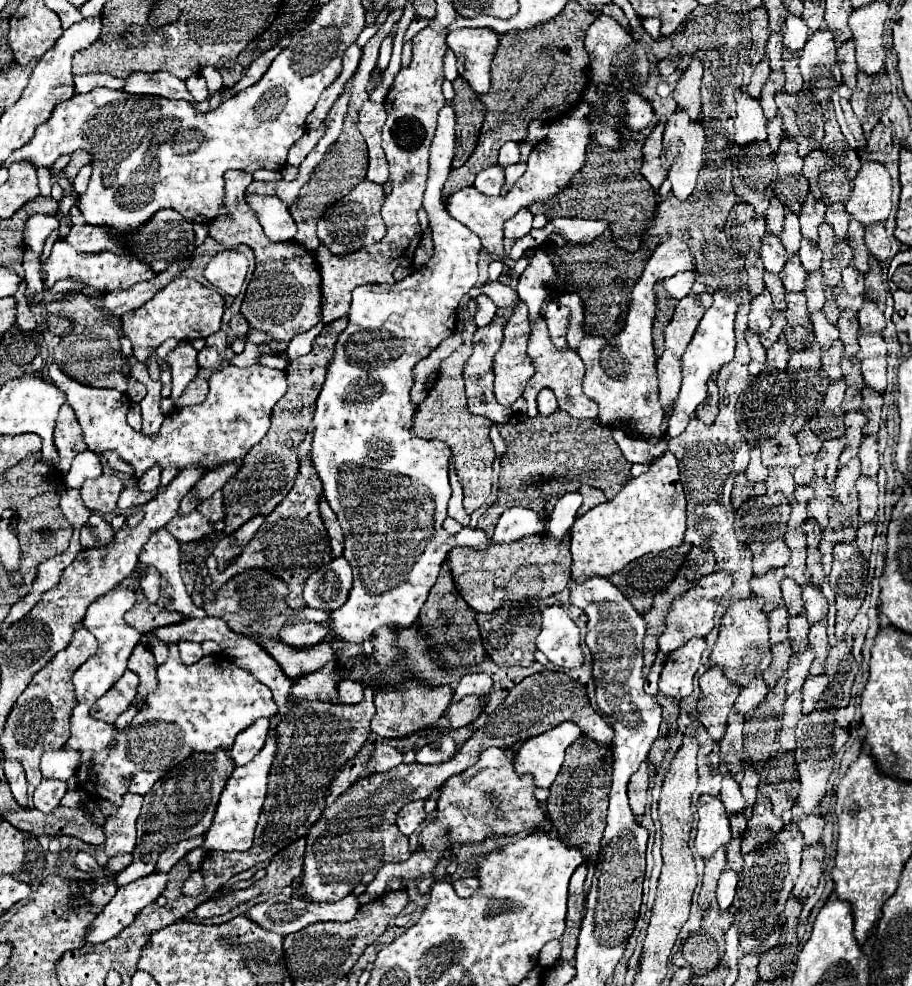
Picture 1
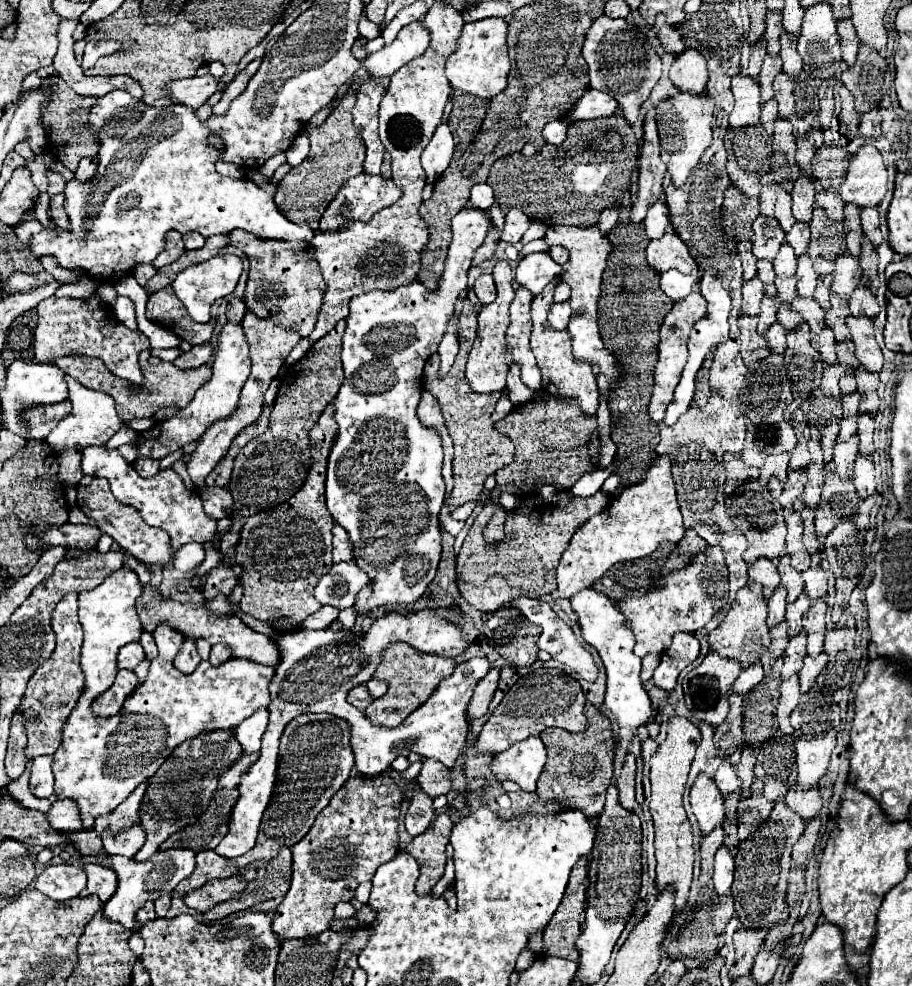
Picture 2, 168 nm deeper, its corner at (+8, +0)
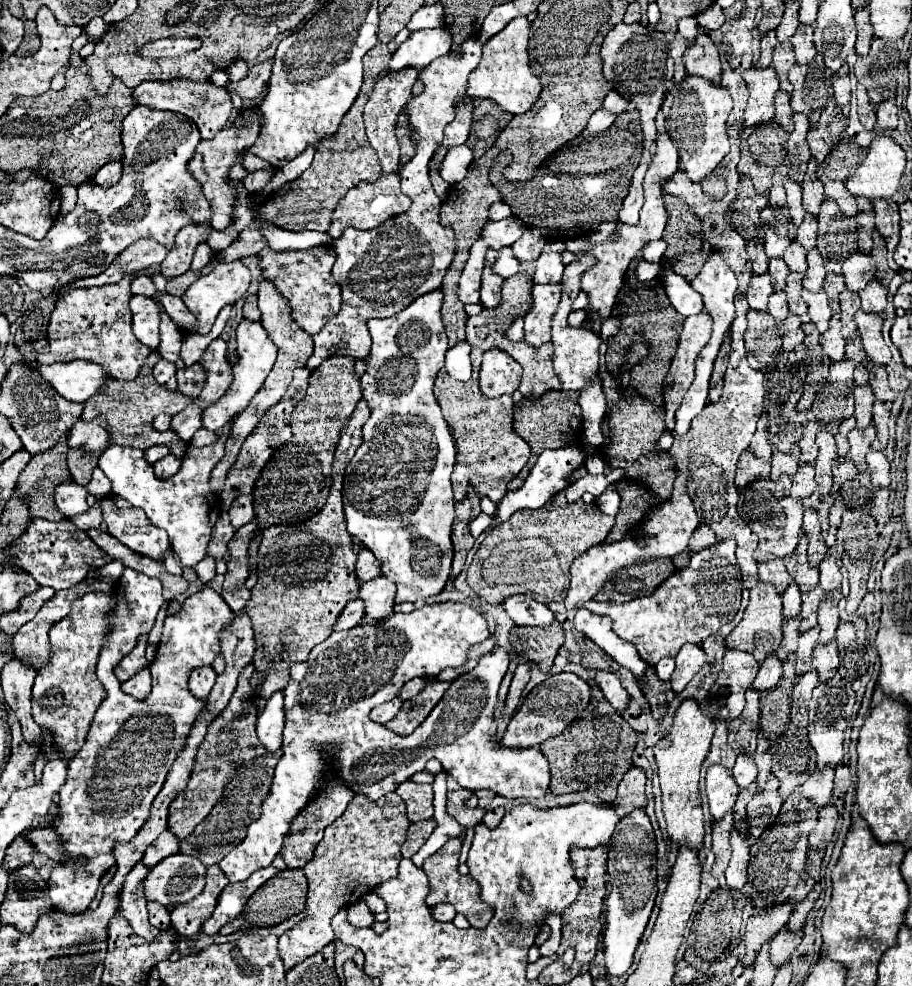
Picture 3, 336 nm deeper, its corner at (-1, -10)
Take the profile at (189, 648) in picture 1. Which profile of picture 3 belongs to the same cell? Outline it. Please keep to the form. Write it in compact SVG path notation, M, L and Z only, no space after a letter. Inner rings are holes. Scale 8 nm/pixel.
M200 666L200 668L194 668L190 672L190 692L196 696L196 698L206 698L214 686L214 678L216 678L216 672L212 670L212 666Z

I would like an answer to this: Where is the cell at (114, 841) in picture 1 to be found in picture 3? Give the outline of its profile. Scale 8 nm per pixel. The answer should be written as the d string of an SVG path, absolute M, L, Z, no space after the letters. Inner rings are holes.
M166 830L166 832L162 832L160 838L154 840L152 846L148 846L148 850L144 852L144 856L142 856L140 862L142 862L144 866L152 868L152 866L156 866L162 858L166 858L166 856L170 856L170 854L176 854L176 852L178 852L178 840L174 838L174 834L170 834L170 830Z

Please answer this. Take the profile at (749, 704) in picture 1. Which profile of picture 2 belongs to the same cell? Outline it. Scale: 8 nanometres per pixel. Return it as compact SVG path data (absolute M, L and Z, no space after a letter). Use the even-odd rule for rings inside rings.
M753 662L749 668L743 668L743 672L739 674L739 678L735 680L733 684L733 692L735 694L747 694L755 684L759 684L763 680L765 672L763 672L763 666L761 662Z

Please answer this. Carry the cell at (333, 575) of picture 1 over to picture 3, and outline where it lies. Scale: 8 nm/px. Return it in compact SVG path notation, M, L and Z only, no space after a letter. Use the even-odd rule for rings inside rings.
M384 576L362 582L358 584L356 590L356 598L364 602L364 614L374 620L382 620L388 614L392 614L394 594L396 594L396 586Z

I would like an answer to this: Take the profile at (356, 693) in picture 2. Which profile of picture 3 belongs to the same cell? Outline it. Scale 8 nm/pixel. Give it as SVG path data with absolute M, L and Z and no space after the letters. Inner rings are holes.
M400 698L388 700L388 702L376 706L376 708L370 712L370 720L378 722L378 724L384 724L384 722L388 722L390 718L396 716L396 712L400 710L400 706L402 706L402 700L400 700Z

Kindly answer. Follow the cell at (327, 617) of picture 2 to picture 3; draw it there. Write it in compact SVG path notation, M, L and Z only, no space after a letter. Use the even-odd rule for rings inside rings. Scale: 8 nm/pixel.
M352 600L352 602L346 604L342 614L338 616L338 620L336 620L332 630L350 630L350 628L354 628L362 620L362 616L364 616L362 614L362 602Z

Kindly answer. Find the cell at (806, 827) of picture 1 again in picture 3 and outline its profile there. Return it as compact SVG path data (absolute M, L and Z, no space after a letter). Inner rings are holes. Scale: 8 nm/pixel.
M822 768L814 772L802 786L802 794L812 800L818 808L824 808L830 804L832 798L832 780L834 780L834 768Z

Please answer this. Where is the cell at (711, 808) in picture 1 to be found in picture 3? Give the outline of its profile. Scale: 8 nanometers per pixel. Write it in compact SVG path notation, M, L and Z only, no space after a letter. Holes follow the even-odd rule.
M710 766L706 774L706 796L712 818L718 822L726 812L734 808L738 786L734 786L734 778L730 778L730 770L722 766Z

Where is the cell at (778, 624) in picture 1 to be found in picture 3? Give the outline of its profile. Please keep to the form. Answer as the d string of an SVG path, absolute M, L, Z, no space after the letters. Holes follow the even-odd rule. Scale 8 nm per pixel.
M790 582L790 586L786 588L782 600L784 600L784 612L782 612L784 620L796 618L800 614L800 590L798 590L796 582Z

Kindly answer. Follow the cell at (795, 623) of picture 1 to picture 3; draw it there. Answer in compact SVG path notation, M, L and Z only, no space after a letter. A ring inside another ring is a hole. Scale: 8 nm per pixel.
M814 588L810 592L802 594L802 630L808 630L816 624L816 610L820 606L820 602L824 600L824 590L822 588Z

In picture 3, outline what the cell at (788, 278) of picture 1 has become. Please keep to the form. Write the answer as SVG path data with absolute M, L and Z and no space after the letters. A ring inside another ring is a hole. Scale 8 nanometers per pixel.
M792 242L790 248L784 252L784 262L790 272L806 274L806 252L796 242Z

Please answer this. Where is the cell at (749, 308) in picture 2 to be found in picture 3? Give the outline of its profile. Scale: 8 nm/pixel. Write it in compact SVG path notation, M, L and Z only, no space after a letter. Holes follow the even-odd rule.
M762 274L762 276L754 276L750 280L750 286L748 286L748 304L750 308L758 310L758 312L766 312L768 308L768 298L772 294L772 284L770 284L770 276L768 274Z

